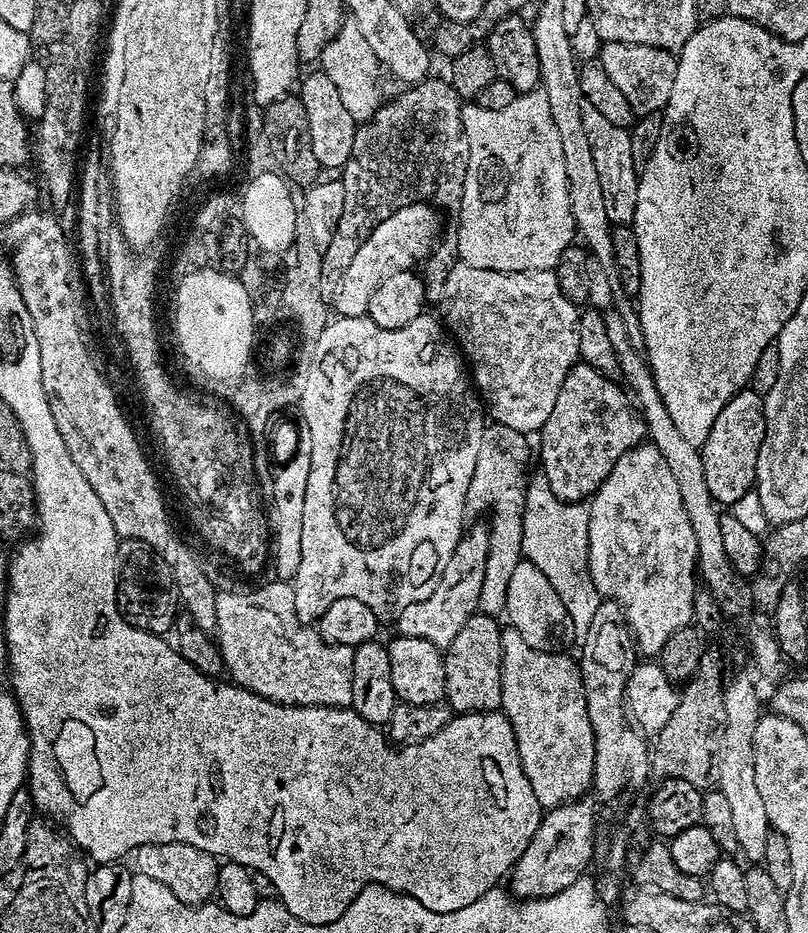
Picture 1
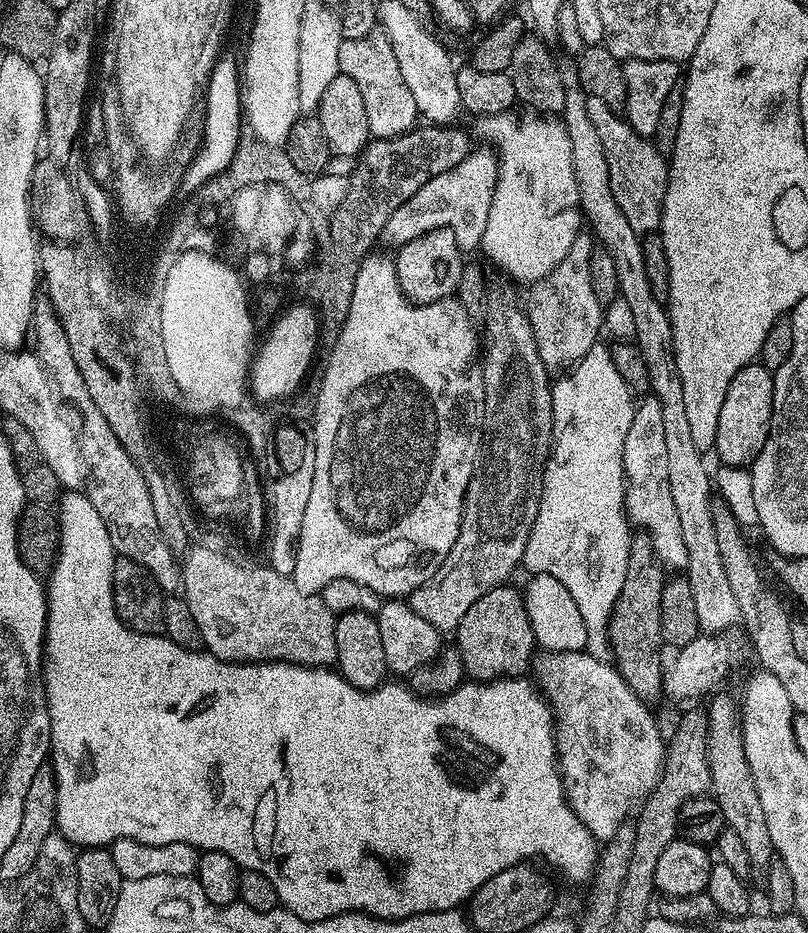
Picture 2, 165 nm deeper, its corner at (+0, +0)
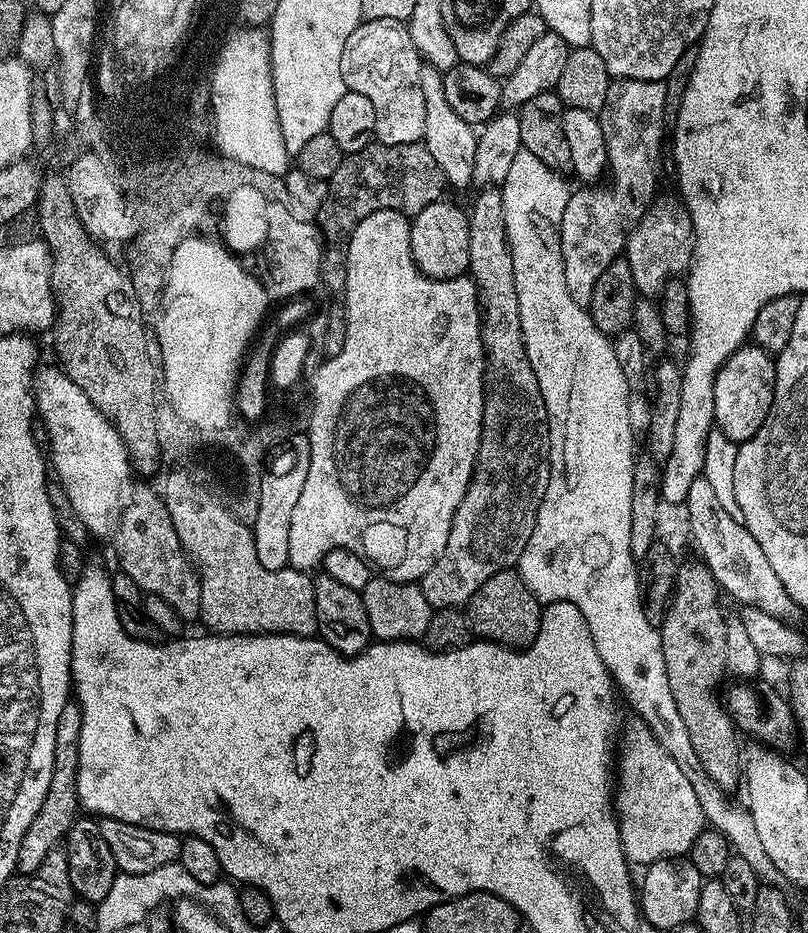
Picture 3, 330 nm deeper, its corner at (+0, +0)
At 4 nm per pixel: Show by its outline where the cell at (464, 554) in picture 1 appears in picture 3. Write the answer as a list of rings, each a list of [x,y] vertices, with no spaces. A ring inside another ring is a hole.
[[[488,186],[480,190],[480,194],[474,200],[473,208],[470,208],[470,268],[469,273],[476,286],[481,290],[482,301],[482,331],[484,333],[484,351],[486,353],[486,385],[484,393],[484,433],[480,439],[480,450],[476,455],[476,471],[472,474],[472,481],[468,484],[466,494],[454,514],[454,522],[450,526],[450,538],[446,538],[446,550],[430,566],[428,573],[418,581],[420,589],[426,594],[426,602],[430,602],[432,609],[438,608],[459,608],[463,609],[471,600],[473,594],[486,582],[486,578],[494,578],[494,574],[507,572],[515,569],[519,565],[522,554],[526,550],[526,542],[530,542],[530,534],[534,534],[534,526],[538,518],[538,510],[544,501],[546,486],[550,478],[548,469],[548,451],[550,450],[550,434],[548,433],[548,411],[546,402],[542,398],[542,390],[538,390],[538,378],[534,378],[534,370],[530,366],[530,358],[526,354],[526,346],[522,334],[522,318],[519,313],[517,284],[514,282],[513,254],[509,249],[508,235],[505,228],[505,208],[502,202],[500,189]]]

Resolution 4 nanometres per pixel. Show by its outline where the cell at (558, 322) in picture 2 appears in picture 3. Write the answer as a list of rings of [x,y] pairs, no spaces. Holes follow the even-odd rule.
[[[613,79],[606,94],[604,107],[600,109],[600,125],[606,142],[606,165],[608,184],[599,186],[580,186],[569,195],[566,210],[562,214],[560,227],[560,245],[564,251],[564,269],[566,286],[570,286],[570,298],[585,306],[594,294],[594,282],[610,262],[621,259],[624,245],[628,242],[628,233],[633,224],[644,217],[653,203],[656,192],[656,179],[660,176],[660,143],[664,140],[664,111],[666,110],[666,83],[663,80],[618,80]]]

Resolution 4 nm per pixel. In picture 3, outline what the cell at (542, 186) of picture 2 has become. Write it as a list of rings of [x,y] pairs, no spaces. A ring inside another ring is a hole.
[[[521,150],[500,188],[506,234],[513,254],[524,345],[534,378],[538,378],[538,390],[542,390],[542,398],[546,402],[550,434],[550,478],[538,510],[534,534],[530,534],[530,542],[526,542],[518,571],[522,582],[526,582],[528,589],[544,604],[565,600],[582,610],[582,618],[586,618],[590,626],[594,646],[598,646],[598,654],[619,691],[624,691],[636,703],[637,710],[644,715],[641,716],[643,723],[651,728],[660,745],[668,751],[670,758],[674,758],[674,762],[678,762],[682,774],[685,774],[692,764],[696,764],[698,754],[690,742],[690,730],[686,730],[686,722],[682,722],[678,702],[674,702],[670,678],[666,678],[666,658],[662,658],[659,627],[644,613],[642,577],[630,542],[630,490],[638,455],[638,447],[632,441],[632,412],[628,409],[630,389],[626,374],[622,374],[618,367],[618,358],[614,358],[612,340],[598,330],[587,307],[570,298],[570,286],[566,286],[560,227],[570,187],[564,180],[567,179],[561,173],[550,170],[546,162]]]

